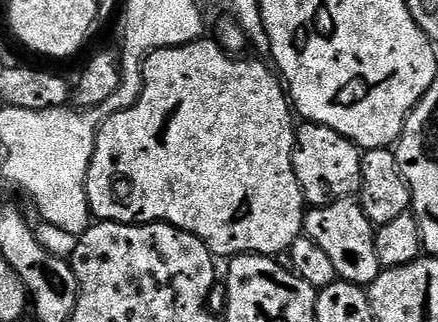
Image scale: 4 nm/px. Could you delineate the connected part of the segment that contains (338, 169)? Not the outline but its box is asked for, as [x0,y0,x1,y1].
[293,123,361,206]

